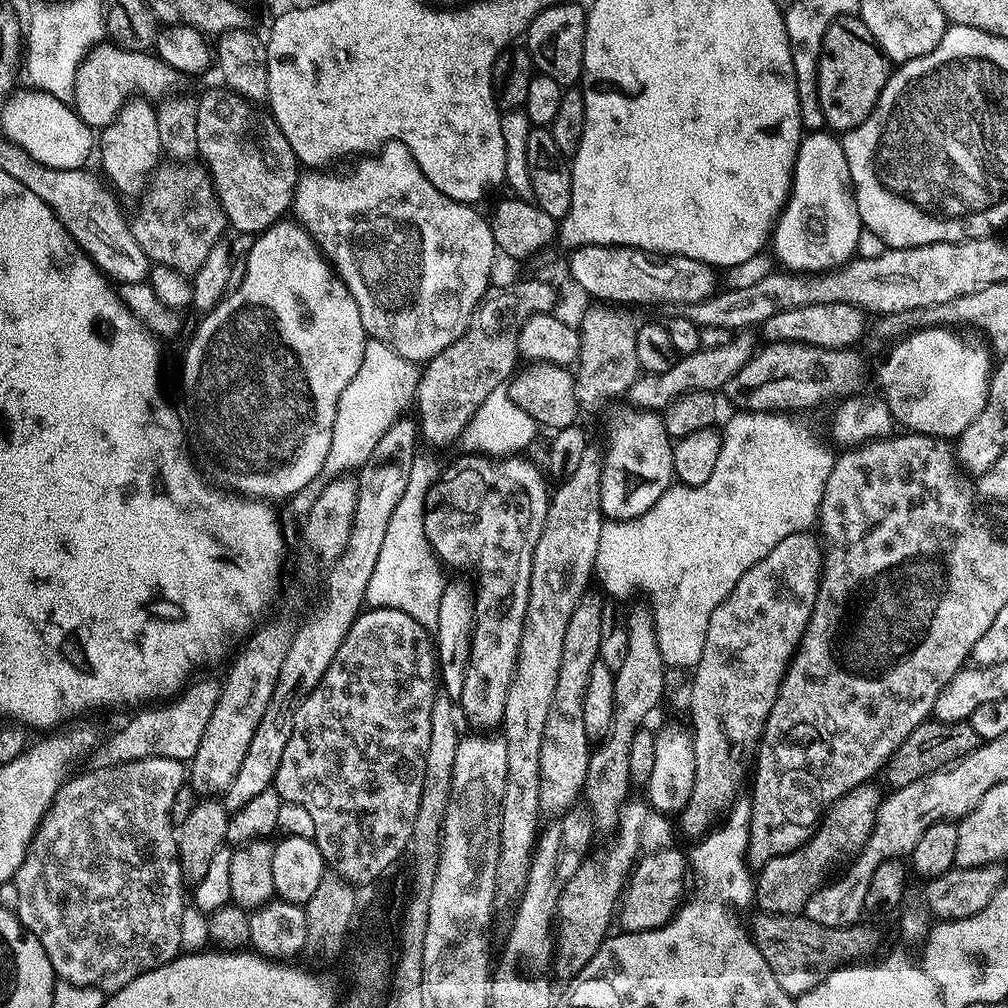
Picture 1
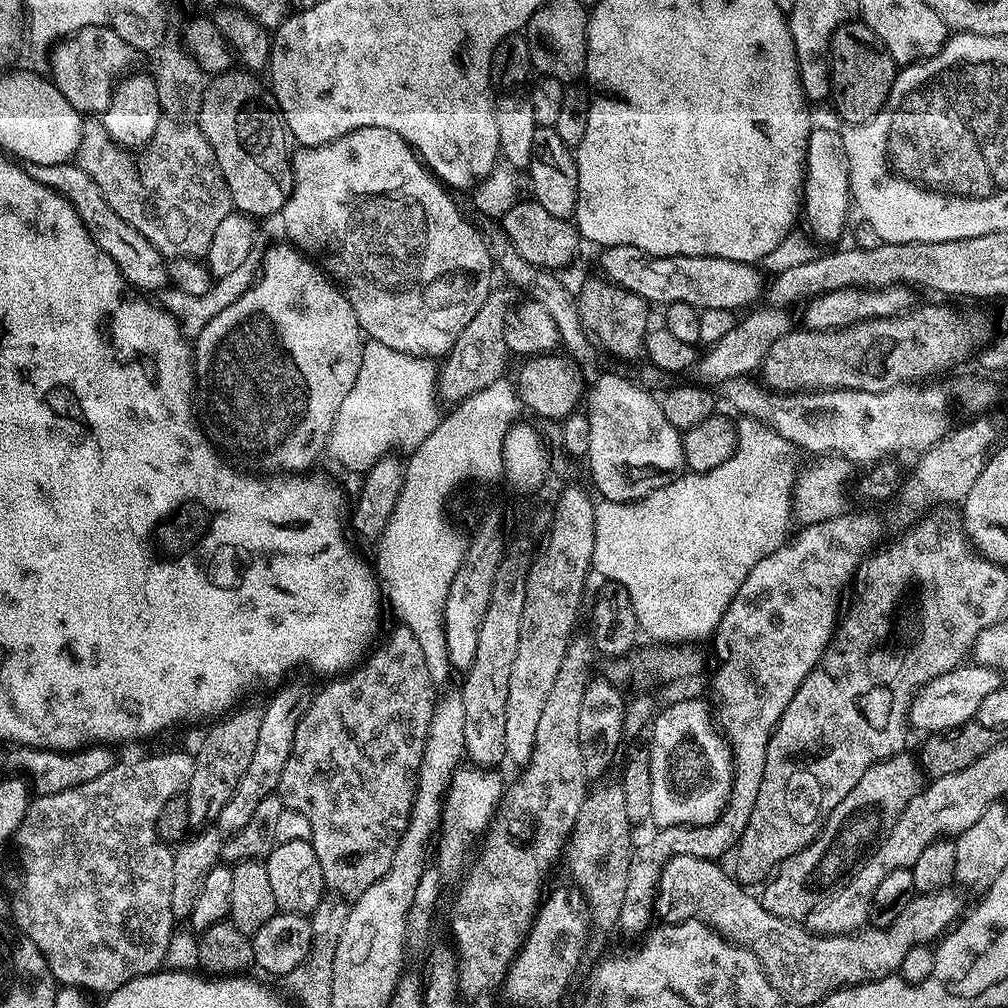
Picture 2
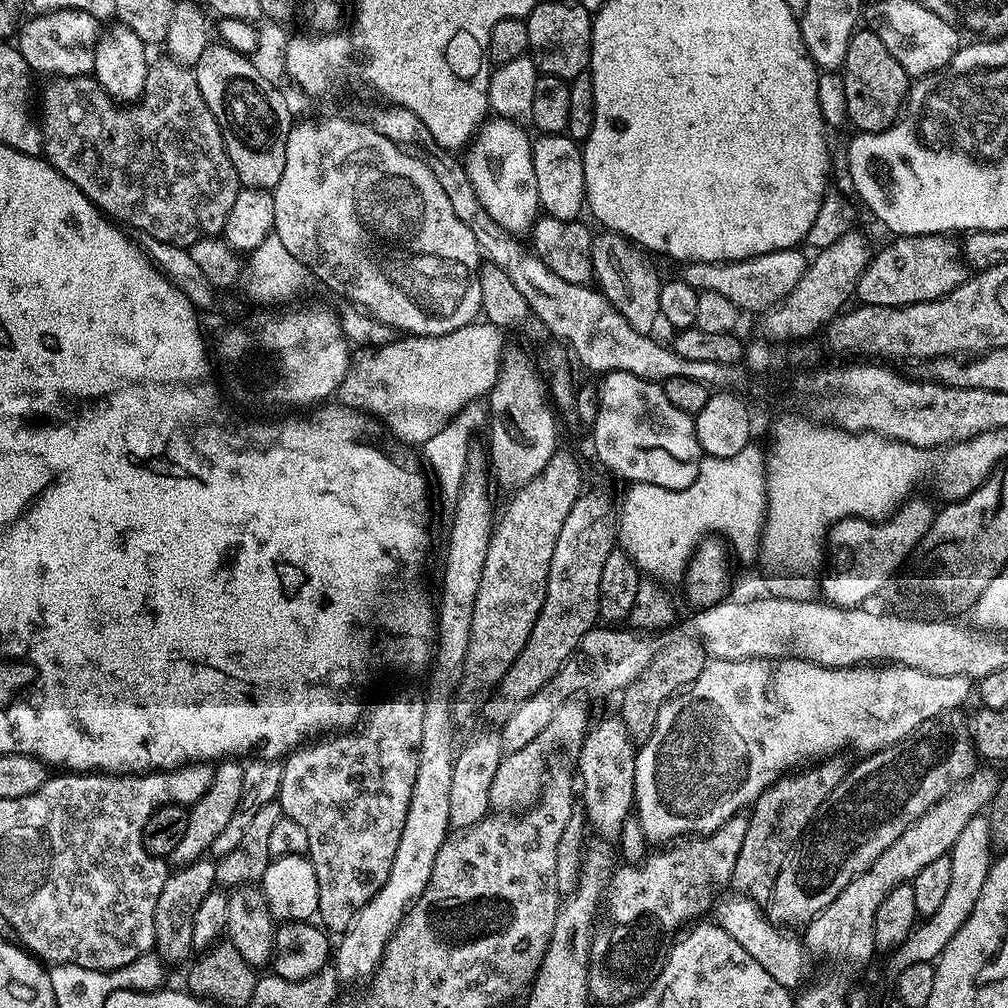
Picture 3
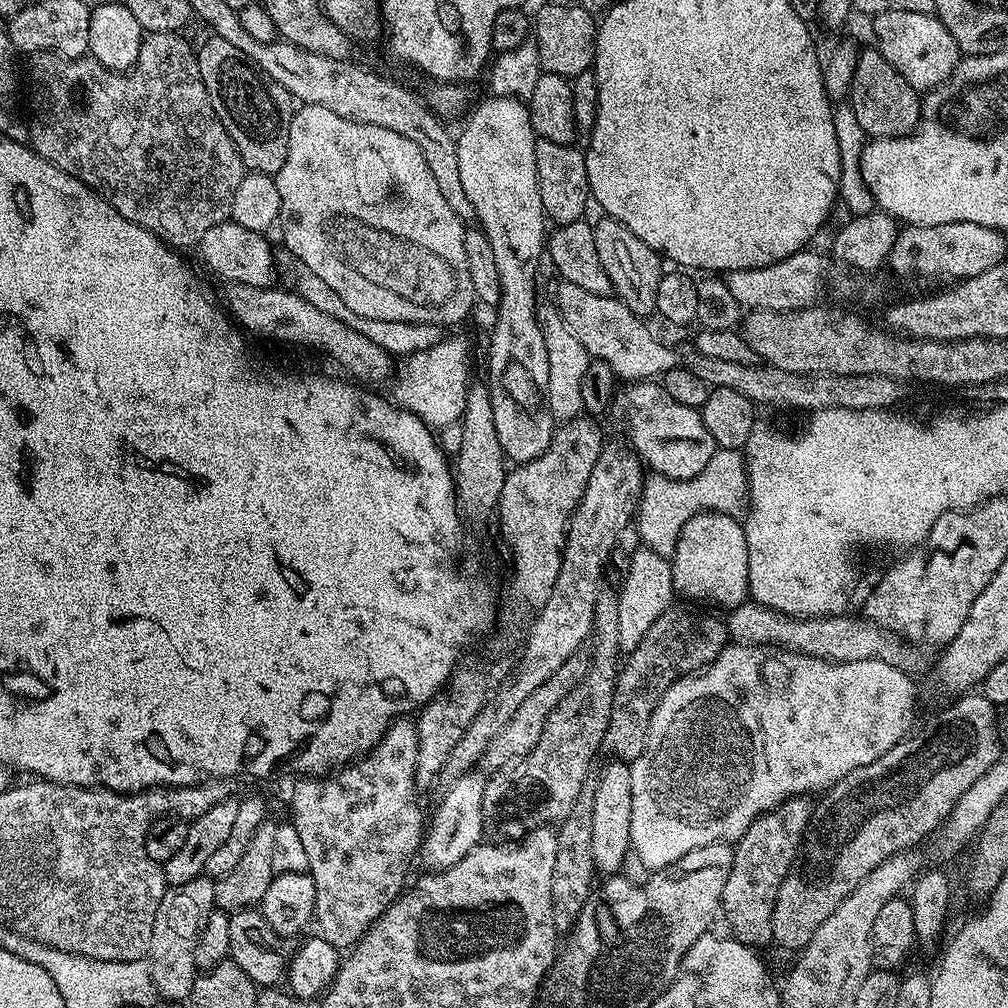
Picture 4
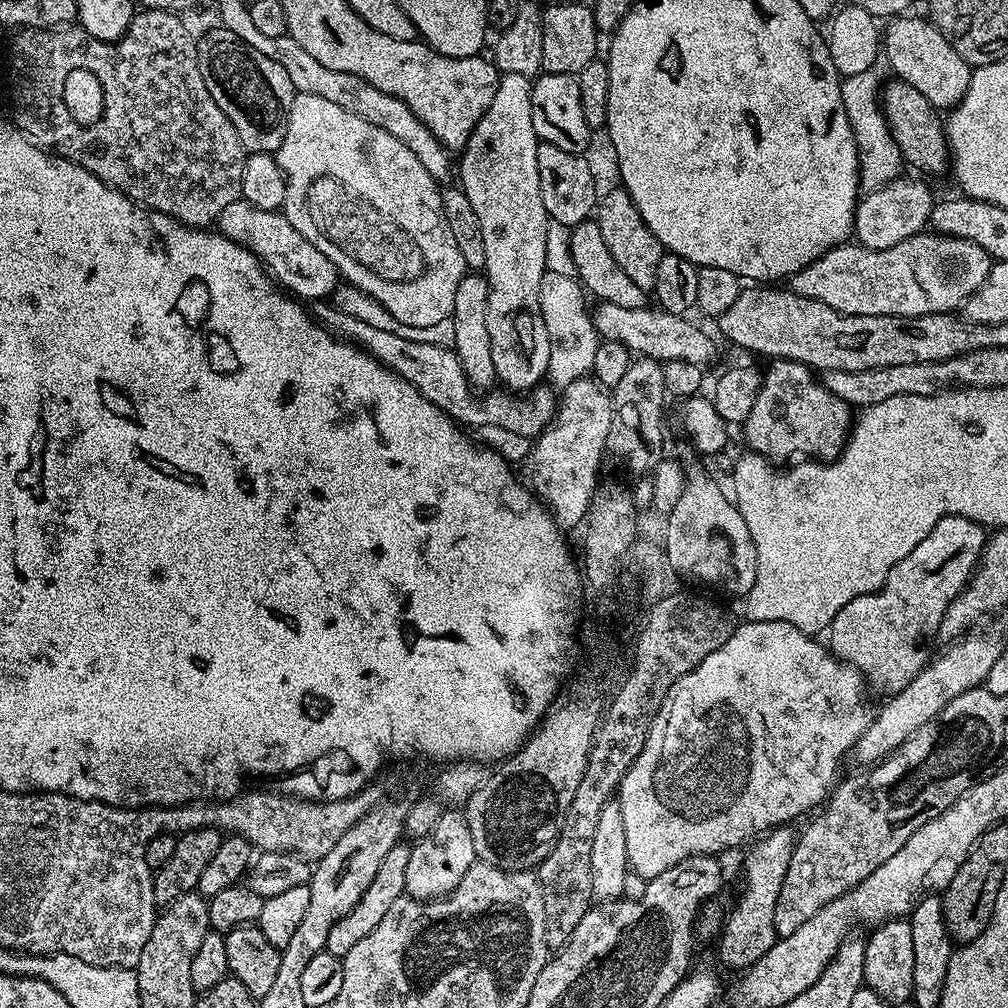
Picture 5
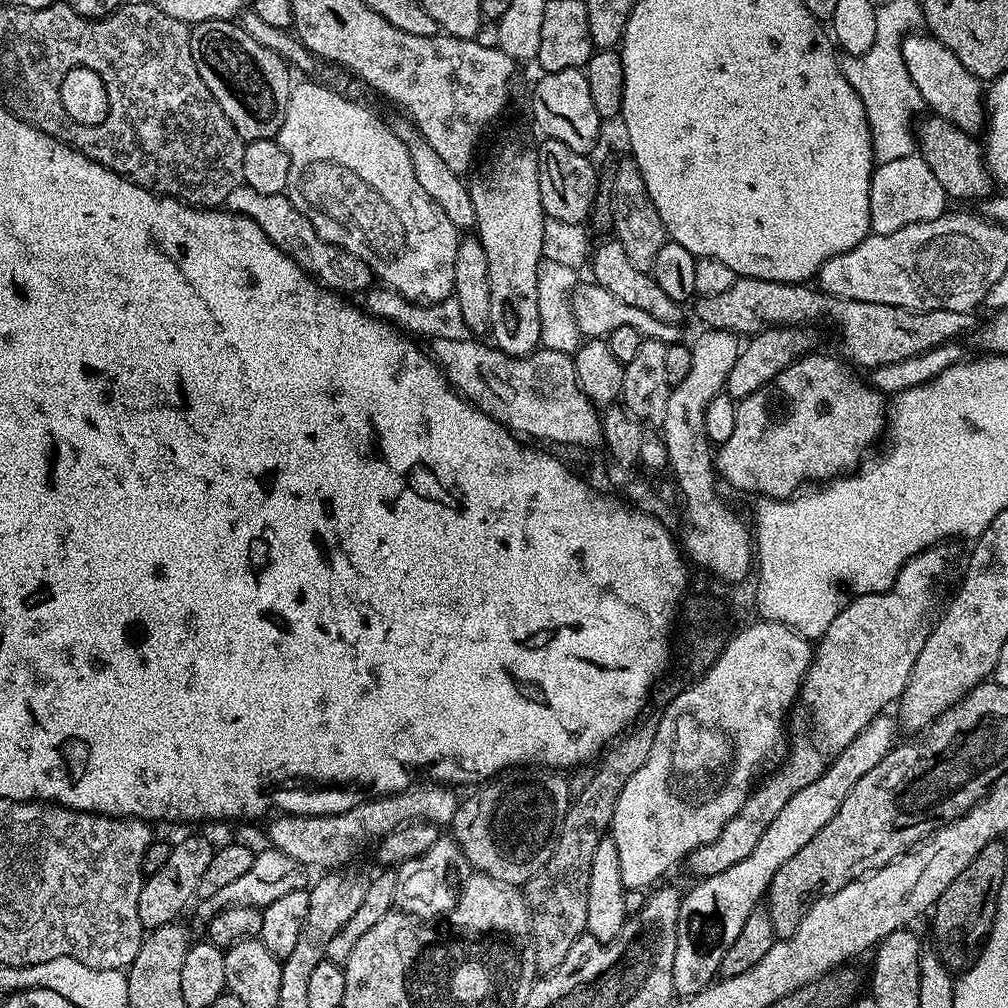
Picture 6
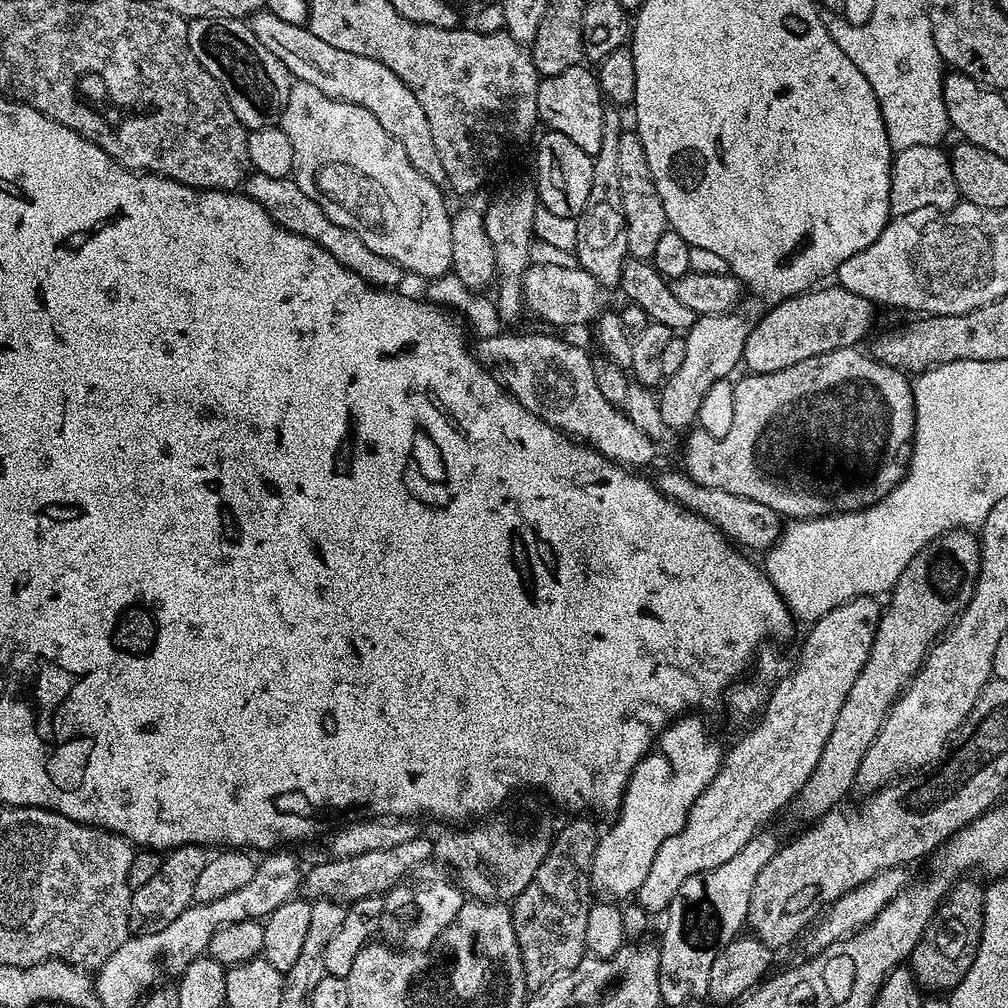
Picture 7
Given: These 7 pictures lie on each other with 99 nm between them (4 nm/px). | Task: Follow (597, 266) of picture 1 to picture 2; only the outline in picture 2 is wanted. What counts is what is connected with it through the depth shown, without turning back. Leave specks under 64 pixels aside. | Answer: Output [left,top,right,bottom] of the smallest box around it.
[600,246,766,310]

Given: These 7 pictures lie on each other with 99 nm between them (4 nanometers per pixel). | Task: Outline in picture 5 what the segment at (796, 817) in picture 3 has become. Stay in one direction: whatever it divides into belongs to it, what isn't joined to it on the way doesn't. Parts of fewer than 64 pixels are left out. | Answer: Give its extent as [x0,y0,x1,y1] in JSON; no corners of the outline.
[718,826,797,969]

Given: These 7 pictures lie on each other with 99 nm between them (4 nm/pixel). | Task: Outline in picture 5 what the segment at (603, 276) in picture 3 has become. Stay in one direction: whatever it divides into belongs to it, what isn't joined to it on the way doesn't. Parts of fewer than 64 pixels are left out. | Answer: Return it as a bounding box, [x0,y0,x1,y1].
[594,186,666,290]

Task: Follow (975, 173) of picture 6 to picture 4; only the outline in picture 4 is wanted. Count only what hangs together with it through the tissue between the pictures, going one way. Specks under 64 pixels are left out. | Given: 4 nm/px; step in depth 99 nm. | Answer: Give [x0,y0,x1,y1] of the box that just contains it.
[850,46,922,140]

